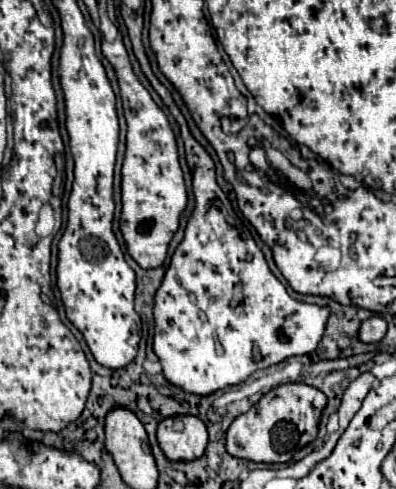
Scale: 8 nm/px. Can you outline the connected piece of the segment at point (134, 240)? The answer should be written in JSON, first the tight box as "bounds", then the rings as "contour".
{"bounds":[102,36,188,269],"contour":[[[122,36],[116,37],[116,41],[112,43],[102,41],[102,53],[116,71],[124,117],[128,123],[126,157],[122,165],[120,231],[124,235],[128,253],[142,269],[160,267],[168,255],[168,245],[180,225],[180,215],[188,203],[174,131],[164,111],[154,103],[148,89],[132,73]]]}

